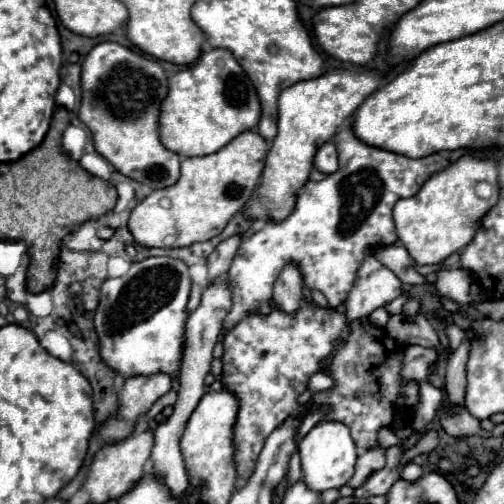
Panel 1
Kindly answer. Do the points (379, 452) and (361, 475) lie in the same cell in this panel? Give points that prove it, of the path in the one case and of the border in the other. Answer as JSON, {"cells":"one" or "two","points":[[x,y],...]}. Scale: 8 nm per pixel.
{"cells":"one","points":[[365,462]]}

